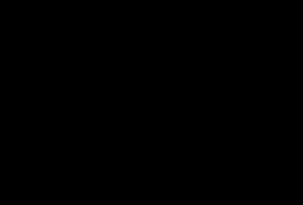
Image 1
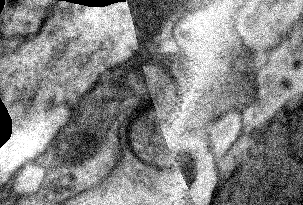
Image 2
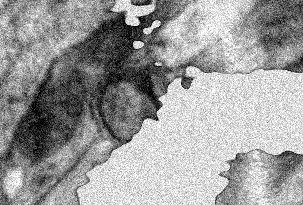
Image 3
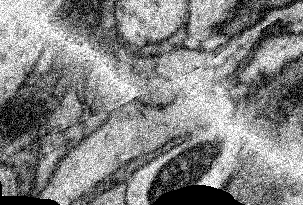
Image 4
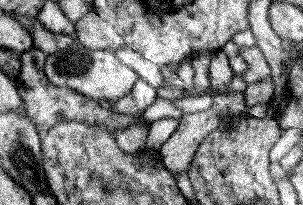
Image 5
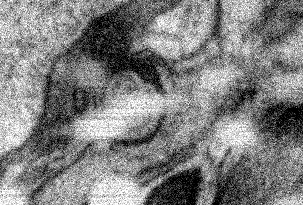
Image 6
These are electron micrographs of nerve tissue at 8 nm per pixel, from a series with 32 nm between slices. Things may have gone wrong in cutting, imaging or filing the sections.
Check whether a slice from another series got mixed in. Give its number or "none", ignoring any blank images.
5

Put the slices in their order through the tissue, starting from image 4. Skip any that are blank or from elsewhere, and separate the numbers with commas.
4, 6, 3, 2

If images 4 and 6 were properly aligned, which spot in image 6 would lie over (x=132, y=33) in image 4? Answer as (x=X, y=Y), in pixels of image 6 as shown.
(x=164, y=51)

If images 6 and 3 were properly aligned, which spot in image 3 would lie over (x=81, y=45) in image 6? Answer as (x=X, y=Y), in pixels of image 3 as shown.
(x=83, y=49)

